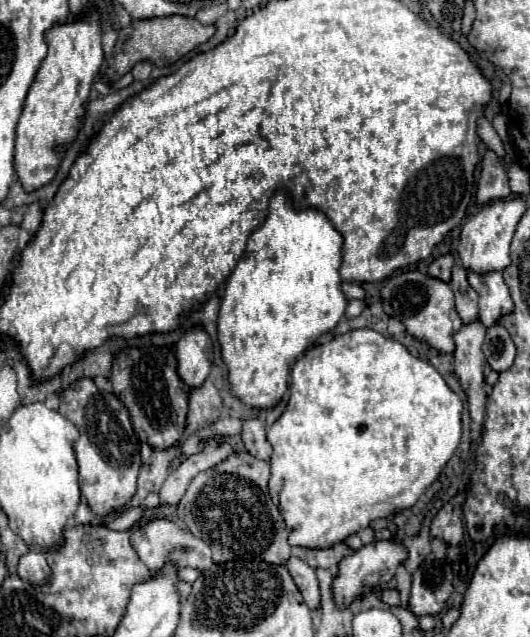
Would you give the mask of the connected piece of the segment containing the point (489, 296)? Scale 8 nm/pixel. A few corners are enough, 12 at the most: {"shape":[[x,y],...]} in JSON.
{"shape":[[500,271],[468,273],[486,327],[514,311]]}

